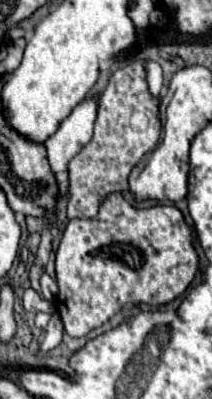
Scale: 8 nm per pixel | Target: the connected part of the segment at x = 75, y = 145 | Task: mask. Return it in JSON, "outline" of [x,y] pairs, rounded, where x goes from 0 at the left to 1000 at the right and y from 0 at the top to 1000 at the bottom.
{"outline":[[[406,248],[283,308],[283,323],[208,358],[226,409],[274,459],[264,504],[321,489],[321,404],[434,348],[462,248]]]}

